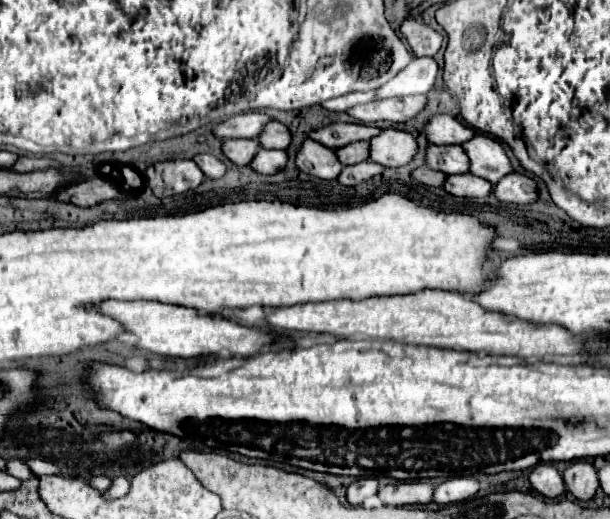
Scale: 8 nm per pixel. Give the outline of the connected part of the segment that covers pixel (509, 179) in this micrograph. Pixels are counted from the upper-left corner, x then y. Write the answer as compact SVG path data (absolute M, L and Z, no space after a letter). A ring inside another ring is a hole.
M508 174L494 186L494 196L500 202L512 202L512 204L532 204L538 200L538 186L536 180L524 176L524 174Z

